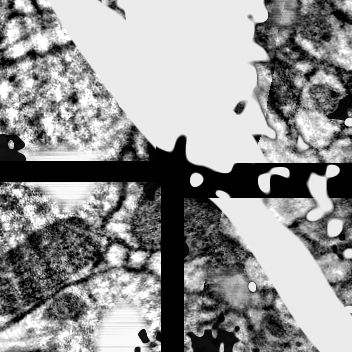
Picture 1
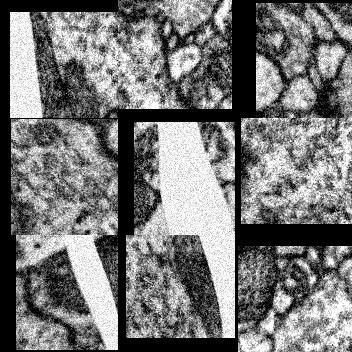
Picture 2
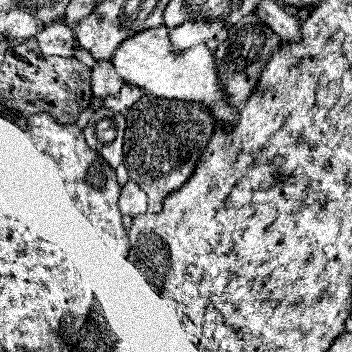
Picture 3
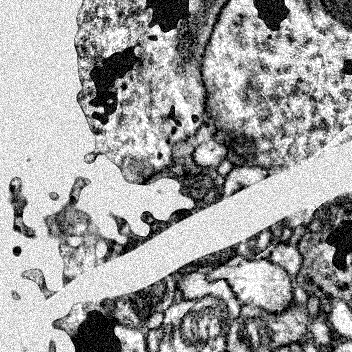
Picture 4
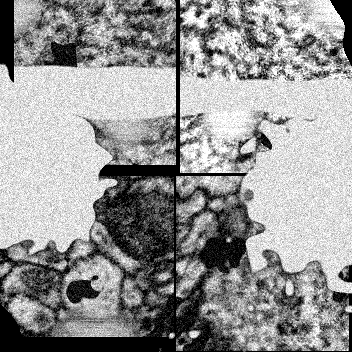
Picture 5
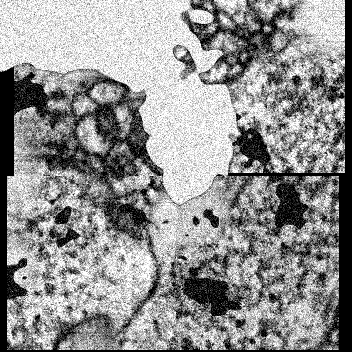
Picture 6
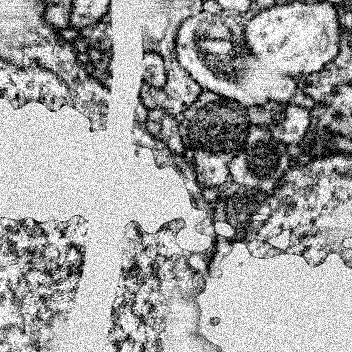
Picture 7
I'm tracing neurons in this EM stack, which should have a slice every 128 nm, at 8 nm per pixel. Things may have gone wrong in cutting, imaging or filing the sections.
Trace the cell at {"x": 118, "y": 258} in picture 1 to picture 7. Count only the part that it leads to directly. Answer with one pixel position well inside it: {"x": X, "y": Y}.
{"x": 263, "y": 161}

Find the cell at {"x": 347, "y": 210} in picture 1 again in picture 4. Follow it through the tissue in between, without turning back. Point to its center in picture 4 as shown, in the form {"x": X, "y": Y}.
{"x": 254, "y": 330}

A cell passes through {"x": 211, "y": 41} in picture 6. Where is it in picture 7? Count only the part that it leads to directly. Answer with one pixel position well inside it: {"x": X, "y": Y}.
{"x": 100, "y": 37}

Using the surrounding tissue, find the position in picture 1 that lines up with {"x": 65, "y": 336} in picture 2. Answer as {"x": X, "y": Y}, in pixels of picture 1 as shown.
{"x": 113, "y": 211}

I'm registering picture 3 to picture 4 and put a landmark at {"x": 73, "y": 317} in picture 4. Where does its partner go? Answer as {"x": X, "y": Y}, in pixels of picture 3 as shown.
{"x": 309, "y": 31}

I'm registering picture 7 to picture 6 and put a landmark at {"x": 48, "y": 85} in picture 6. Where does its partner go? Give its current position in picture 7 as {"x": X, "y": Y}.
{"x": 338, "y": 84}

